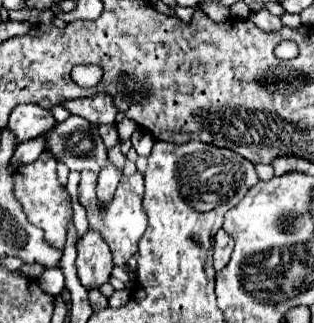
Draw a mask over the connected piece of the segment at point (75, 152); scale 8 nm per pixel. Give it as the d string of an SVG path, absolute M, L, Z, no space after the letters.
M70 115L66 121L56 123L44 135L46 151L68 165L70 171L94 171L100 173L106 165L106 145L98 137L98 127L84 117Z

